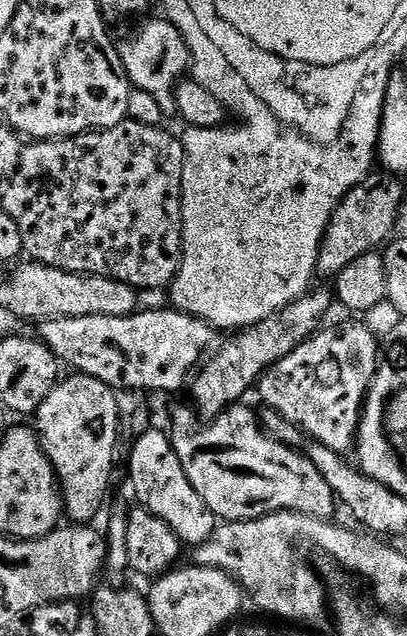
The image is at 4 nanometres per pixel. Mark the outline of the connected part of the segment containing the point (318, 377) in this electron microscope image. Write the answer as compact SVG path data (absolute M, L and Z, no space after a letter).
M348 322L334 331L323 330L312 335L285 358L278 360L260 376L257 393L267 403L268 409L280 412L286 420L302 428L314 443L324 444L329 446L329 450L347 454L350 453L350 448L352 451L356 447L367 392L371 389L380 363L378 338L365 325Z

